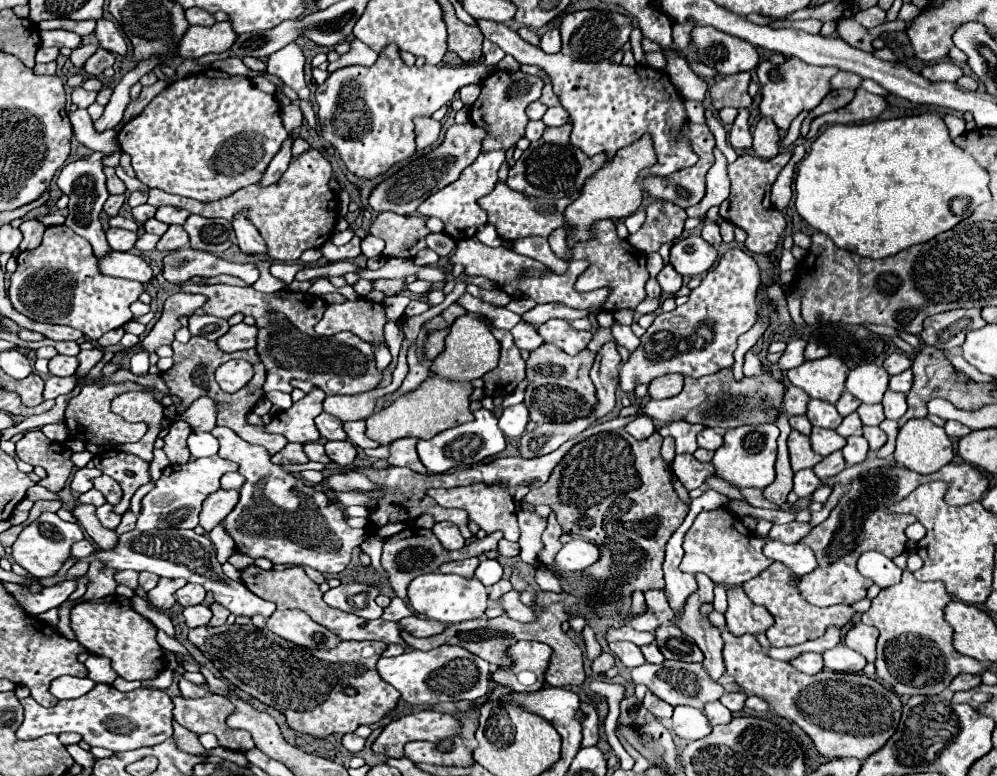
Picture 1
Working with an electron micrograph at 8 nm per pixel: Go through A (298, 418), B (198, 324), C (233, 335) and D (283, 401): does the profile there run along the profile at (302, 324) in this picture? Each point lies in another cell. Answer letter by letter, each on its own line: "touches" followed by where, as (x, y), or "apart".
A: touches (321, 390)
B: touches (213, 315)
C: touches (256, 335)
D: touches (277, 390)

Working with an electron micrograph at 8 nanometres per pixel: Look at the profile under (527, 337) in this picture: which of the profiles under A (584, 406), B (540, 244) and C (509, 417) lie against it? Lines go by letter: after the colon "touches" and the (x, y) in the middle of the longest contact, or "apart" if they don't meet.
A: touches (537, 347)
B: apart
C: apart

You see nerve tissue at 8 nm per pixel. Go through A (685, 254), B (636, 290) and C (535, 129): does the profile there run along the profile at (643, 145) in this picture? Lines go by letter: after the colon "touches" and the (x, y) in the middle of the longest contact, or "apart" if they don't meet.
A: apart
B: touches (588, 231)
C: apart

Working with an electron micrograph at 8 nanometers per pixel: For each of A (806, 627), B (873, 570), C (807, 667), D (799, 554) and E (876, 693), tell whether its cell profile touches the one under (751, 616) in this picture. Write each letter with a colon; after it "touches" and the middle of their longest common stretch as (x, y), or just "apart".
A: touches (762, 605)
B: apart
C: apart
D: apart
E: touches (736, 634)

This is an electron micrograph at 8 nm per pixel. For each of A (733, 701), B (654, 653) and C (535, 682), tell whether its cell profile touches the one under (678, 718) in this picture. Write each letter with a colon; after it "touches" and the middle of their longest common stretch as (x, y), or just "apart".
A: apart
B: apart
C: apart

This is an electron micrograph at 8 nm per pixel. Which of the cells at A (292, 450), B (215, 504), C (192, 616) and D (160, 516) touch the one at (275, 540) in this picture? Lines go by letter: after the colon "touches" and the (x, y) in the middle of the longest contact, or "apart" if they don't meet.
A: touches (273, 462)
B: touches (233, 507)
C: apart
D: touches (229, 460)

